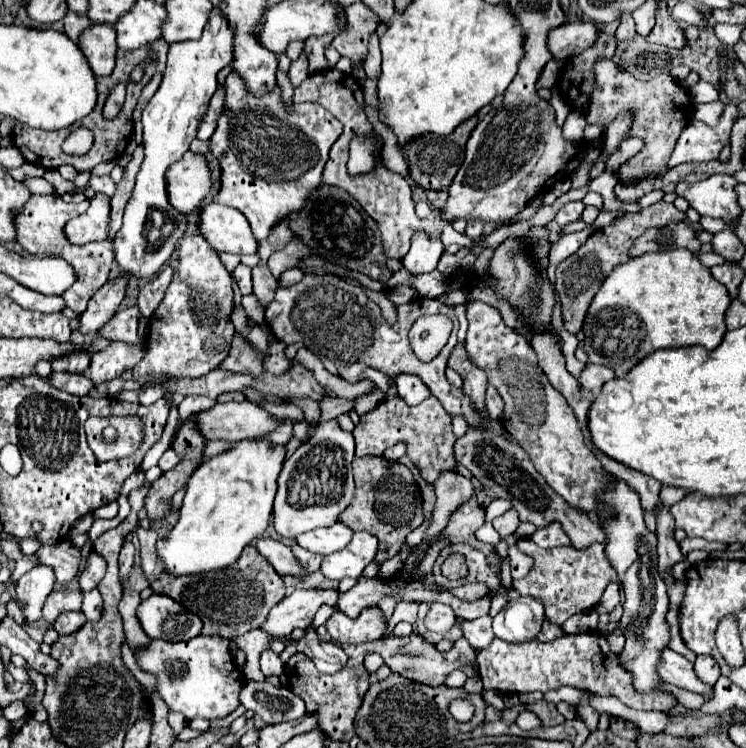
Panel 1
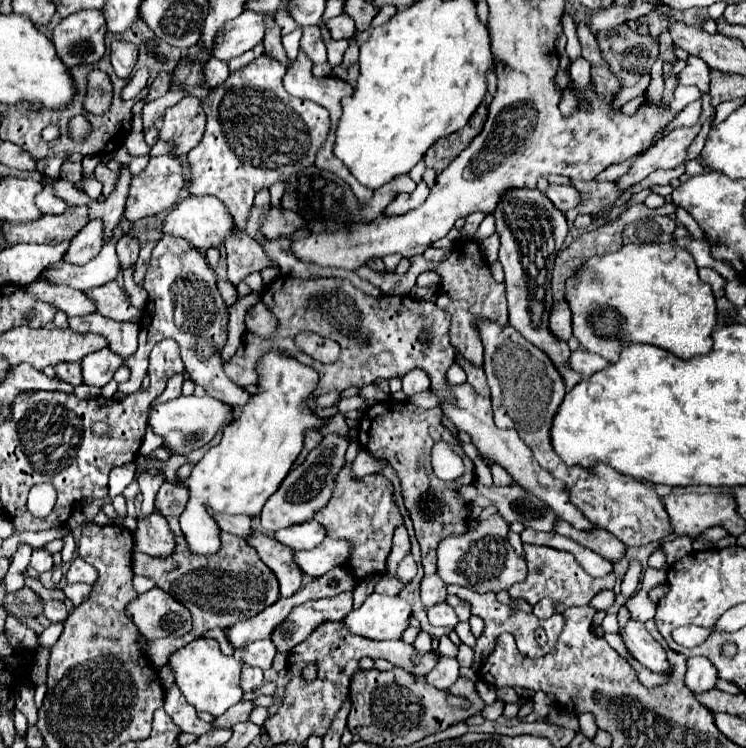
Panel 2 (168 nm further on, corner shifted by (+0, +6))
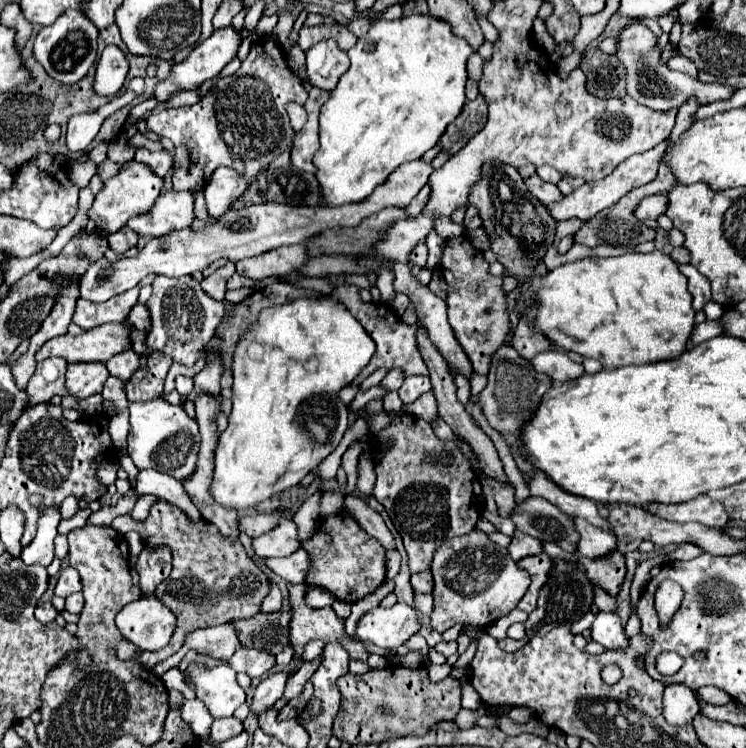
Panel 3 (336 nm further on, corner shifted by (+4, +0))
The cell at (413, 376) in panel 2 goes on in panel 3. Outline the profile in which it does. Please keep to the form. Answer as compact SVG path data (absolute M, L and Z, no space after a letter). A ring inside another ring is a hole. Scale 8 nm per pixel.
M408 376L402 384L402 388L398 390L398 394L404 404L410 404L410 402L418 400L424 392L430 392L430 390L432 390L432 386L430 386L428 376Z

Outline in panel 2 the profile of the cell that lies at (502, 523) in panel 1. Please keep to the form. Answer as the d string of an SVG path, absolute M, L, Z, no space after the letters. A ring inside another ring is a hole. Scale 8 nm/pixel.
M494 514L488 520L476 520L474 528L468 532L468 548L464 548L464 534L444 538L438 544L438 576L446 584L458 584L478 594L498 594L500 590L510 590L514 584L526 578L528 570L524 558L510 548L506 538L508 530L510 524L500 514Z

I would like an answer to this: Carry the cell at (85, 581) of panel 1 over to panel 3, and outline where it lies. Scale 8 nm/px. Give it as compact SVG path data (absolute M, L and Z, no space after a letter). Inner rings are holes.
M68 566L66 570L62 570L60 578L58 578L58 584L54 588L54 594L68 598L70 594L80 592L80 590L82 590L82 580L80 580L78 570L74 570L72 566Z

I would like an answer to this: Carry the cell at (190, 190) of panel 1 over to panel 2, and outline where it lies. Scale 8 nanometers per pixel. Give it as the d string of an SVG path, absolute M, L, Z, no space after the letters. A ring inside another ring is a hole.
M154 156L150 158L148 166L132 176L132 182L130 182L130 188L128 188L128 196L126 196L126 206L124 206L124 218L130 220L130 222L136 222L140 218L146 218L146 216L154 216L158 212L164 212L164 210L170 210L178 198L180 198L180 190L184 186L184 176L182 176L182 166L180 162L174 158L174 156Z

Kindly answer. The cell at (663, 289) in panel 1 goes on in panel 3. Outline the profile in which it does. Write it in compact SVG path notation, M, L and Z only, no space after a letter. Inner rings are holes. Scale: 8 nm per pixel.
M660 250L650 254L628 252L616 258L582 258L558 266L540 282L534 298L540 302L536 316L536 328L540 332L544 332L558 348L594 358L608 370L678 358L686 350L696 326L696 312L692 310L692 298L686 290L686 276L680 274L678 262Z

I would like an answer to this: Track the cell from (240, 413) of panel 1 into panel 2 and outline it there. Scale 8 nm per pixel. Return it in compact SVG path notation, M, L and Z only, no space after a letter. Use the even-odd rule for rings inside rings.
M180 396L174 400L168 400L164 404L154 404L148 416L148 424L156 436L162 436L164 448L168 448L172 454L190 454L196 448L206 446L214 434L232 420L232 408L228 404L222 404L220 400L212 400L210 396L196 398L196 396Z

